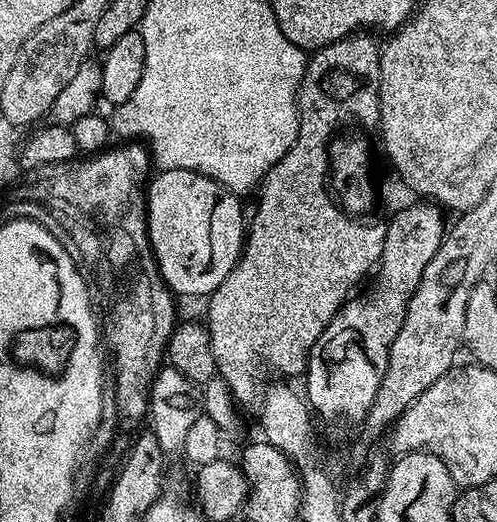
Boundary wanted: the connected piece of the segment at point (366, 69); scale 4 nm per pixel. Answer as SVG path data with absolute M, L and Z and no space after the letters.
M371 33L349 34L319 48L308 58L295 98L299 110L297 141L293 141L289 153L285 153L285 157L267 171L267 176L259 184L259 204L245 231L243 254L229 277L225 277L225 281L221 281L206 300L205 328L211 339L218 378L227 383L235 403L243 409L254 408L262 400L265 390L263 366L276 371L279 377L302 376L306 372L307 358L311 356L317 337L321 337L329 321L333 321L340 307L356 290L354 287L378 268L385 249L387 223L366 223L366 218L347 214L329 190L327 149L337 132L346 128L343 127L346 123L356 123L359 129L379 126L381 47L378 42L375 44L373 36L363 34Z

